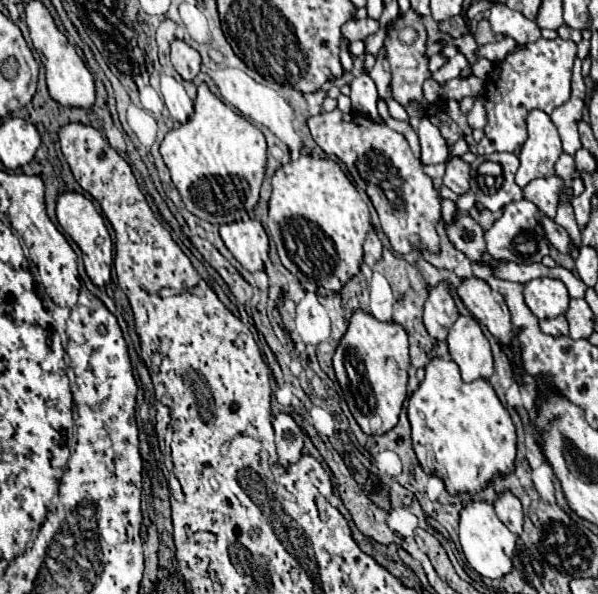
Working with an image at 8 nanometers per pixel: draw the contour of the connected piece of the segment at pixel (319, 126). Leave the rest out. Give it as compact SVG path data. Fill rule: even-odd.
M332 110L332 112L320 112L318 116L312 116L310 120L308 120L308 128L310 128L310 134L312 134L312 138L316 140L316 144L326 152L326 156L336 156L338 160L341 160L345 166L347 167L348 172L350 172L351 168L356 168L358 170L358 174L360 174L360 178L366 182L366 194L368 194L368 198L372 200L372 204L374 204L374 208L376 208L376 212L378 212L378 216L380 216L380 224L382 224L382 230L384 230L384 234L388 236L388 240L390 240L390 244L392 244L392 248L394 248L394 252L398 252L398 254L408 254L410 252L410 248L414 250L428 250L428 252L432 252L437 254L440 251L439 245L439 237L438 232L436 232L436 226L438 226L438 222L440 222L440 216L442 216L442 196L440 196L440 190L434 186L434 182L432 182L432 178L424 172L424 168L422 168L422 162L412 154L412 150L410 150L410 146L408 146L408 142L406 142L406 138L402 136L402 134L398 134L398 132L394 132L394 130L390 130L386 124L376 124L376 122L372 122L372 120L364 120L362 116L356 116L356 114L346 114L346 112L342 112L342 110Z

